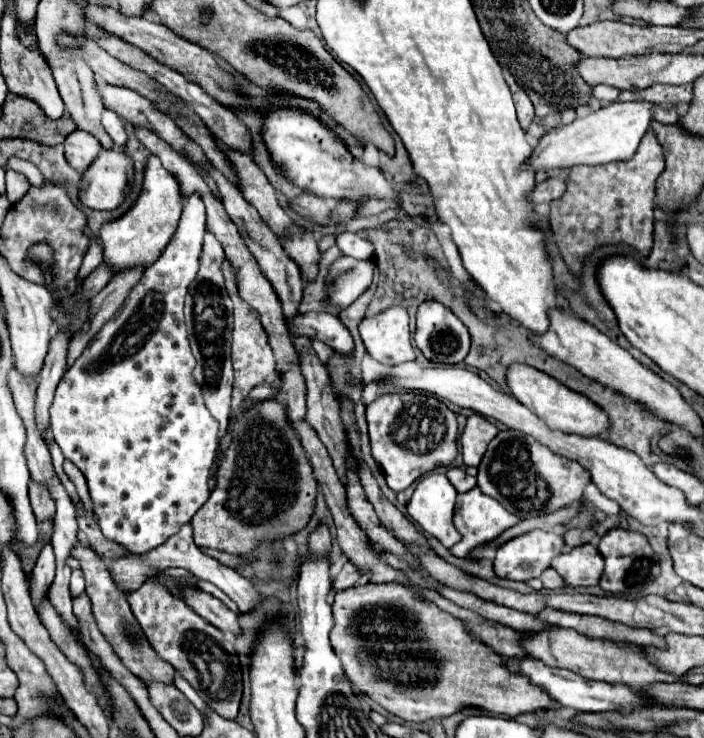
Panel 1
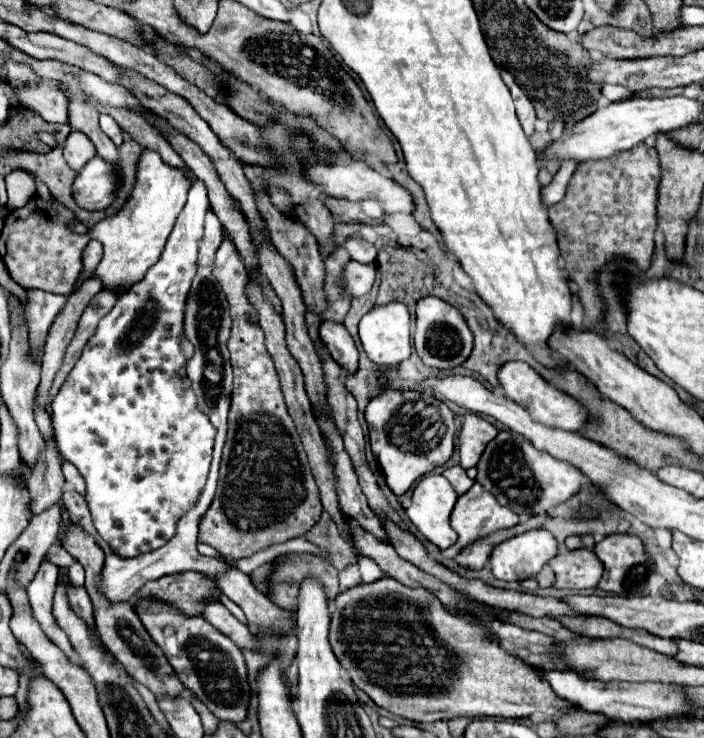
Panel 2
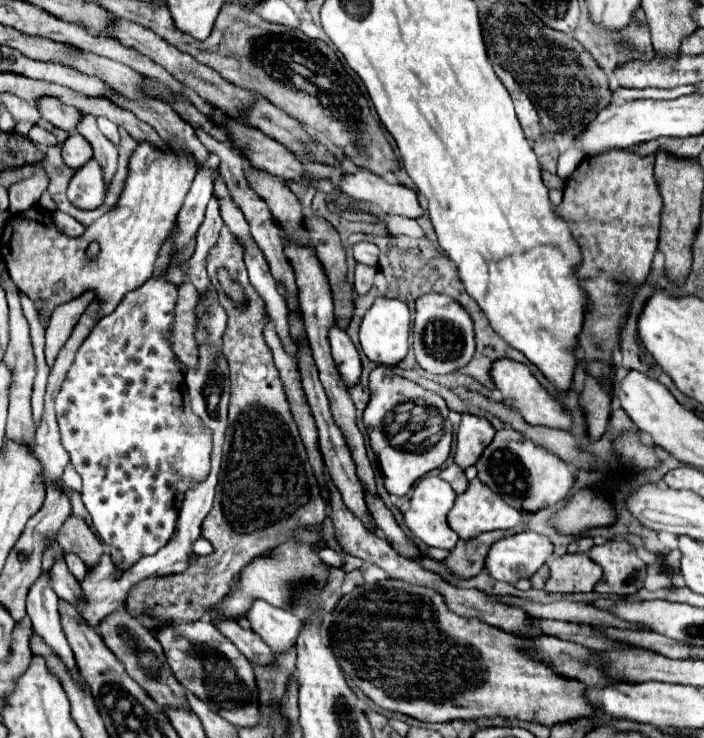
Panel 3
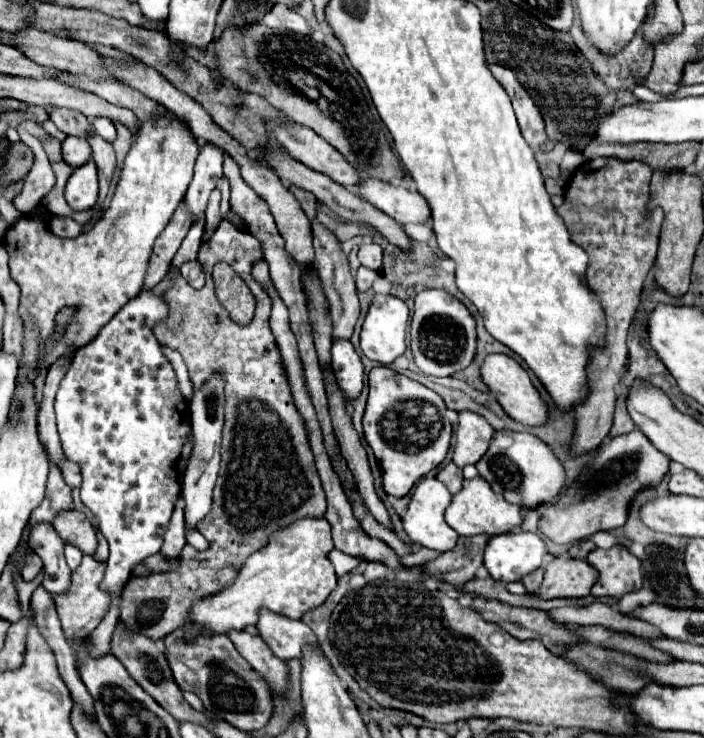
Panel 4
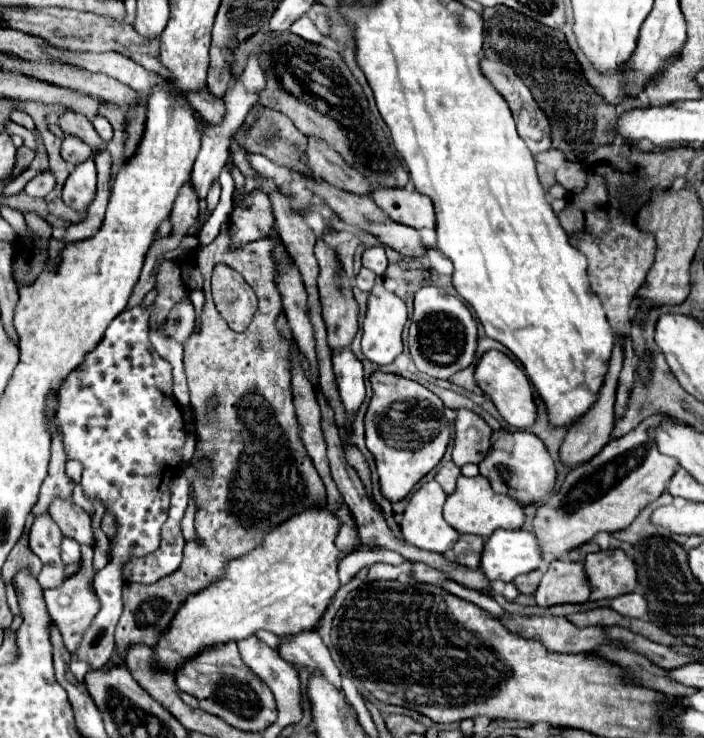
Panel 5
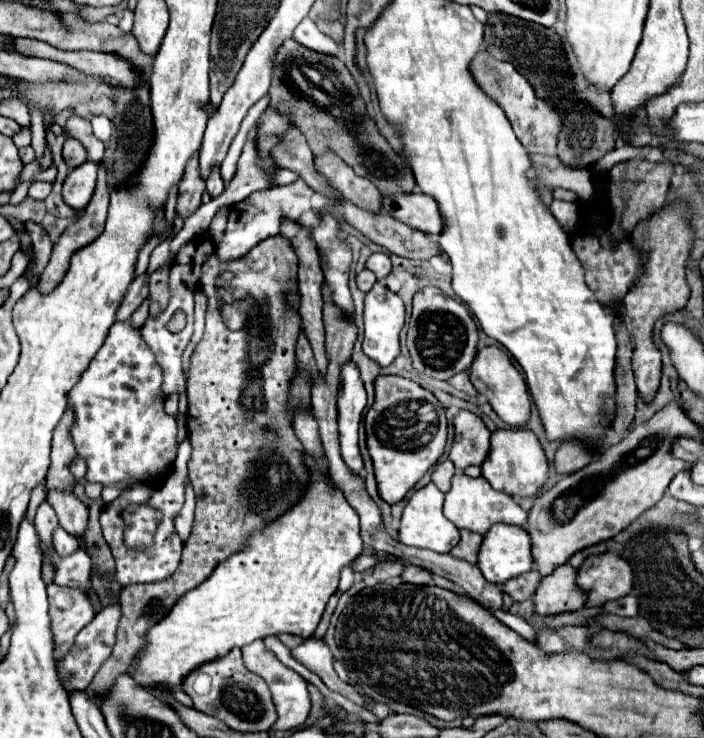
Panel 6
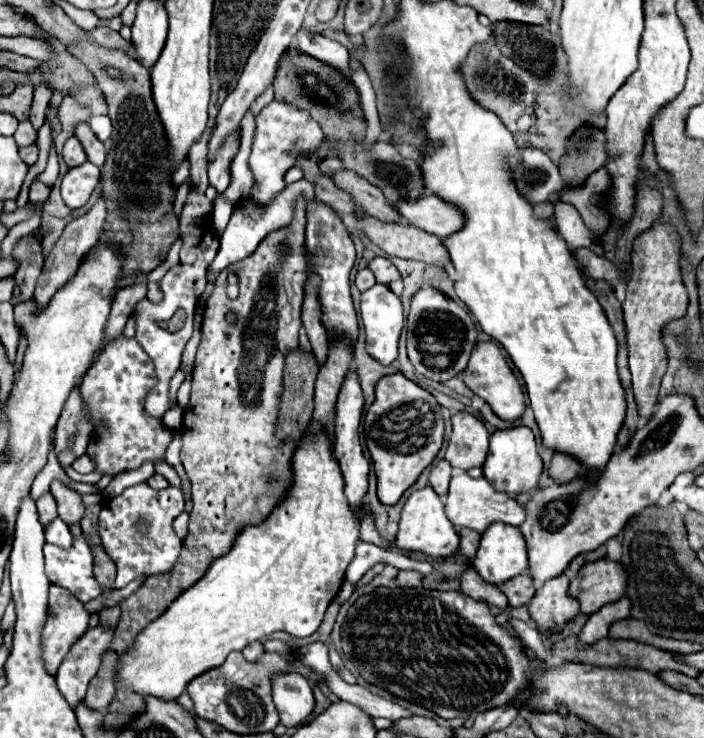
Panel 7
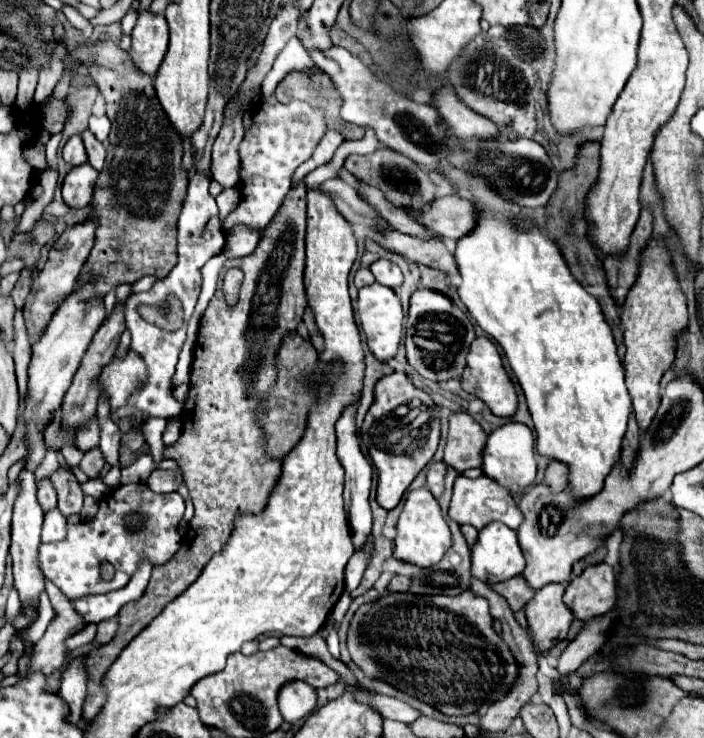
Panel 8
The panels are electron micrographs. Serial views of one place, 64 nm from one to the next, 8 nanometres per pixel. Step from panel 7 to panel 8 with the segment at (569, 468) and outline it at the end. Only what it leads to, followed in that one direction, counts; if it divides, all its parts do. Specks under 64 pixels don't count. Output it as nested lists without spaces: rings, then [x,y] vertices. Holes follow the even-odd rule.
[[[550,462],[550,466],[546,468],[546,476],[544,482],[548,484],[550,492],[562,492],[568,488],[568,468],[560,462]]]

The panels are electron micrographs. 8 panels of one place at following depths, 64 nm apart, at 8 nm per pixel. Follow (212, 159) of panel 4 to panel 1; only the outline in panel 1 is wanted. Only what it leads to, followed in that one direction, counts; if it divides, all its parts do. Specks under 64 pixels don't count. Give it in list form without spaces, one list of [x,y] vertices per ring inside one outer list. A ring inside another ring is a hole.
[[[194,192],[186,198],[180,224],[164,254],[144,270],[144,280],[132,288],[124,308],[104,324],[74,366],[66,370],[50,406],[56,444],[64,458],[74,462],[84,474],[102,534],[124,546],[130,554],[142,554],[164,544],[182,524],[190,522],[210,496],[208,474],[214,460],[218,424],[204,406],[200,386],[192,378],[194,356],[186,338],[182,312],[188,286],[198,274],[204,230],[204,202]]]

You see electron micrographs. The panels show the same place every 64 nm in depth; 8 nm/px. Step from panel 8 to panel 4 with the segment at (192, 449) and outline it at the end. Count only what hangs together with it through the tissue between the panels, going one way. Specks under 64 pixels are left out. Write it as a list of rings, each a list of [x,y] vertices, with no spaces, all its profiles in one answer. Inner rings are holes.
[[[222,220],[210,242],[198,252],[198,262],[206,272],[206,286],[194,290],[178,270],[172,270],[174,286],[164,292],[168,316],[152,330],[160,344],[176,348],[182,354],[194,390],[202,388],[208,376],[220,372],[224,376],[226,402],[222,462],[212,512],[196,524],[196,530],[210,542],[210,548],[198,552],[192,546],[184,546],[182,564],[176,572],[160,572],[140,580],[130,578],[122,592],[120,620],[150,640],[162,640],[176,628],[182,628],[188,622],[188,612],[194,602],[232,584],[242,562],[252,552],[264,548],[272,532],[290,526],[298,518],[322,518],[326,512],[326,496],[314,466],[306,428],[292,402],[280,348],[268,324],[272,300],[256,280],[250,280],[256,260],[264,260],[260,242],[252,234],[240,232],[232,222]],[[216,262],[230,264],[240,278],[246,278],[248,288],[256,296],[256,314],[248,326],[232,322],[226,308],[216,300],[212,279]],[[210,316],[216,318],[214,344],[210,344]]]

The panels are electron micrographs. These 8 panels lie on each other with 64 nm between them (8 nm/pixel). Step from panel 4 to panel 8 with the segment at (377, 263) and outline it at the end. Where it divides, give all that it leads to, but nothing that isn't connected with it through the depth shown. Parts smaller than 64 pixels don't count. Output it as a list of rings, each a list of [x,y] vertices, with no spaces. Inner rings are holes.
[[[378,260],[370,266],[376,282],[380,282],[382,286],[388,286],[388,288],[398,288],[402,284],[402,272],[400,268],[390,262],[390,260]]]

